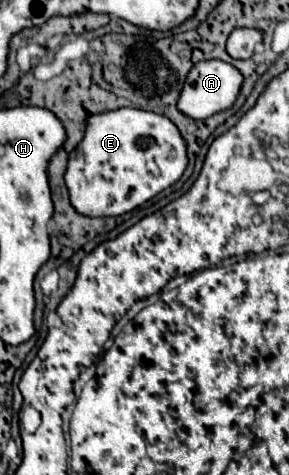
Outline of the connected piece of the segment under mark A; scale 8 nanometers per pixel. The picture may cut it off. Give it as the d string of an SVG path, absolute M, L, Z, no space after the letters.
M223 60L197 62L191 68L191 72L189 72L185 84L183 84L183 92L179 96L177 108L181 108L181 112L185 112L193 120L205 120L205 118L209 118L217 112L229 110L239 96L241 84L243 84L243 74L235 66L231 66Z

